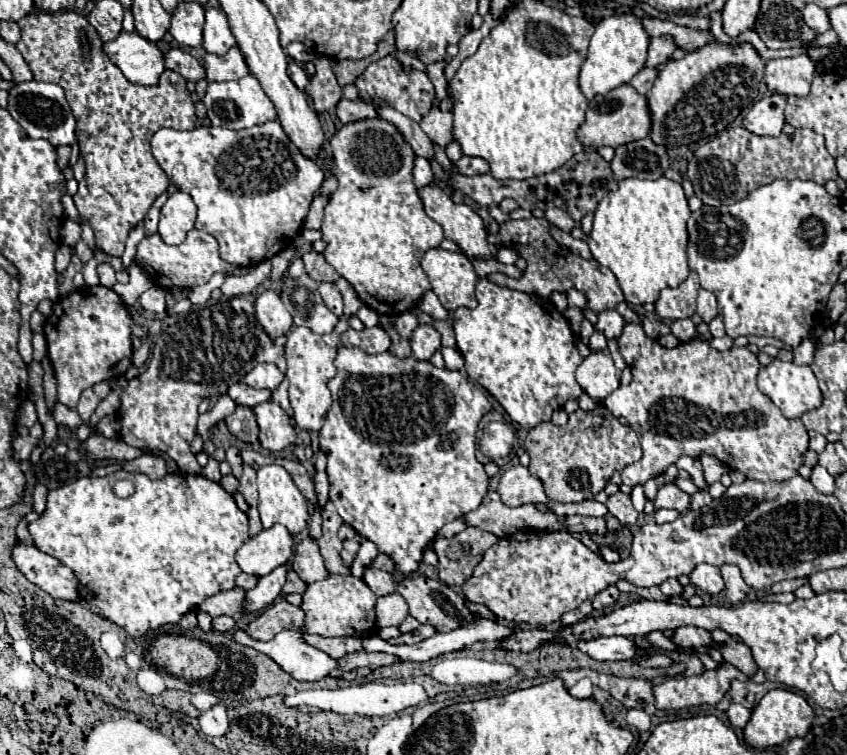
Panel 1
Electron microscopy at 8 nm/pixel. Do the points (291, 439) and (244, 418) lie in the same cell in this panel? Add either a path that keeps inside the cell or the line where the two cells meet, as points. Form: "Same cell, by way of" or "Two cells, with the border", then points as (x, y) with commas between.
Two cells, with the border (253, 408), (253, 411), (256, 415), (257, 425), (259, 428), (258, 441)

